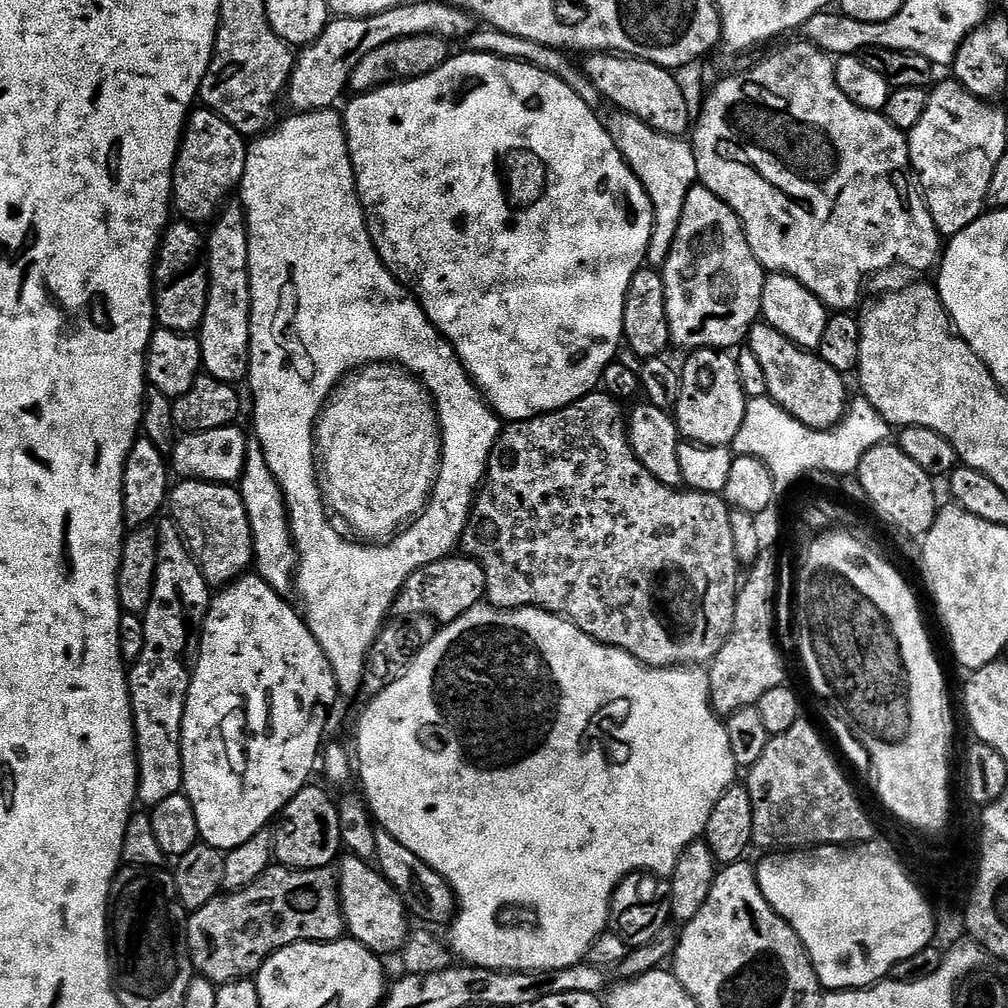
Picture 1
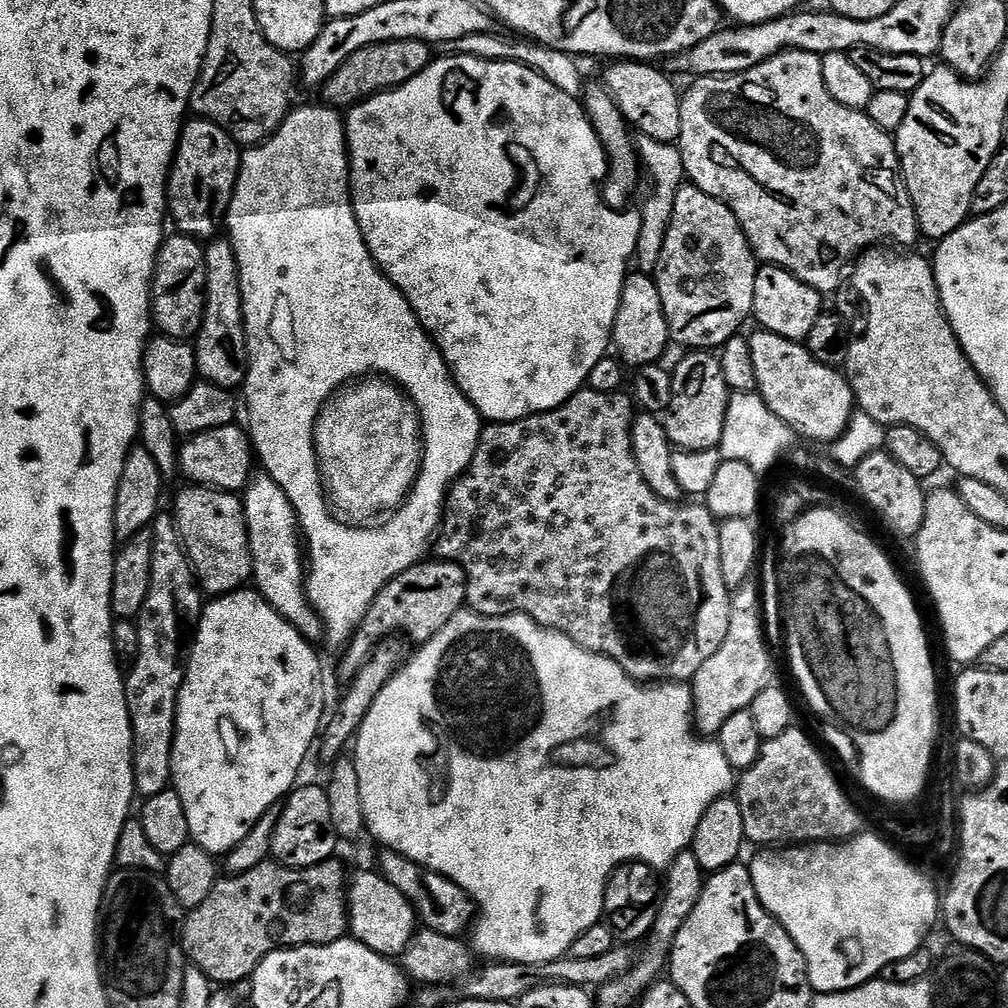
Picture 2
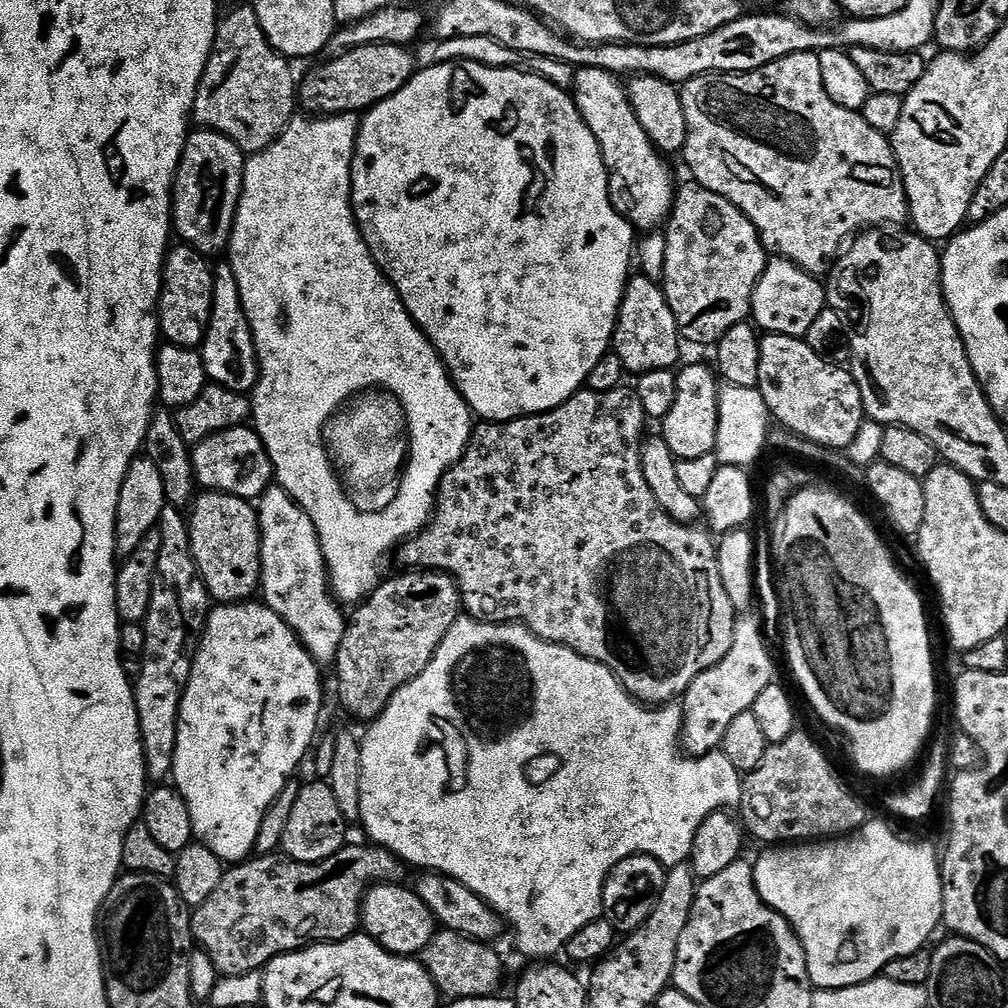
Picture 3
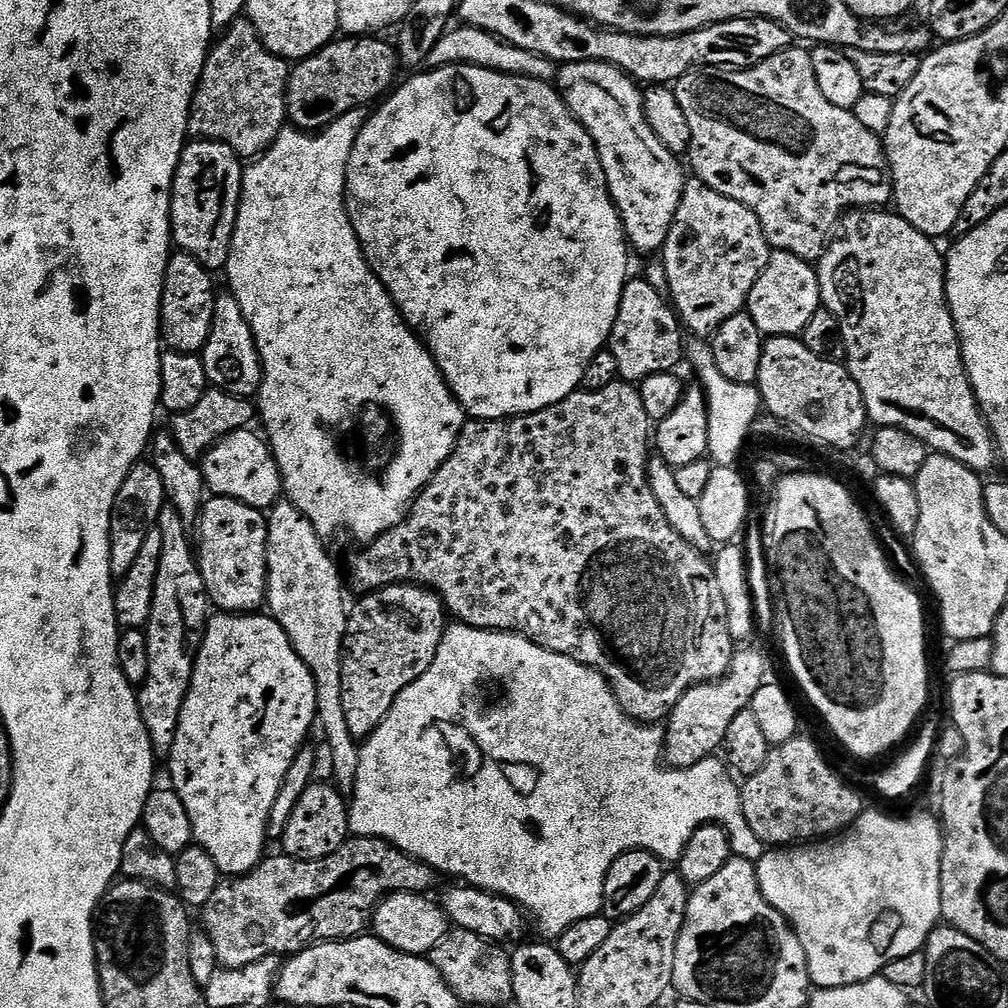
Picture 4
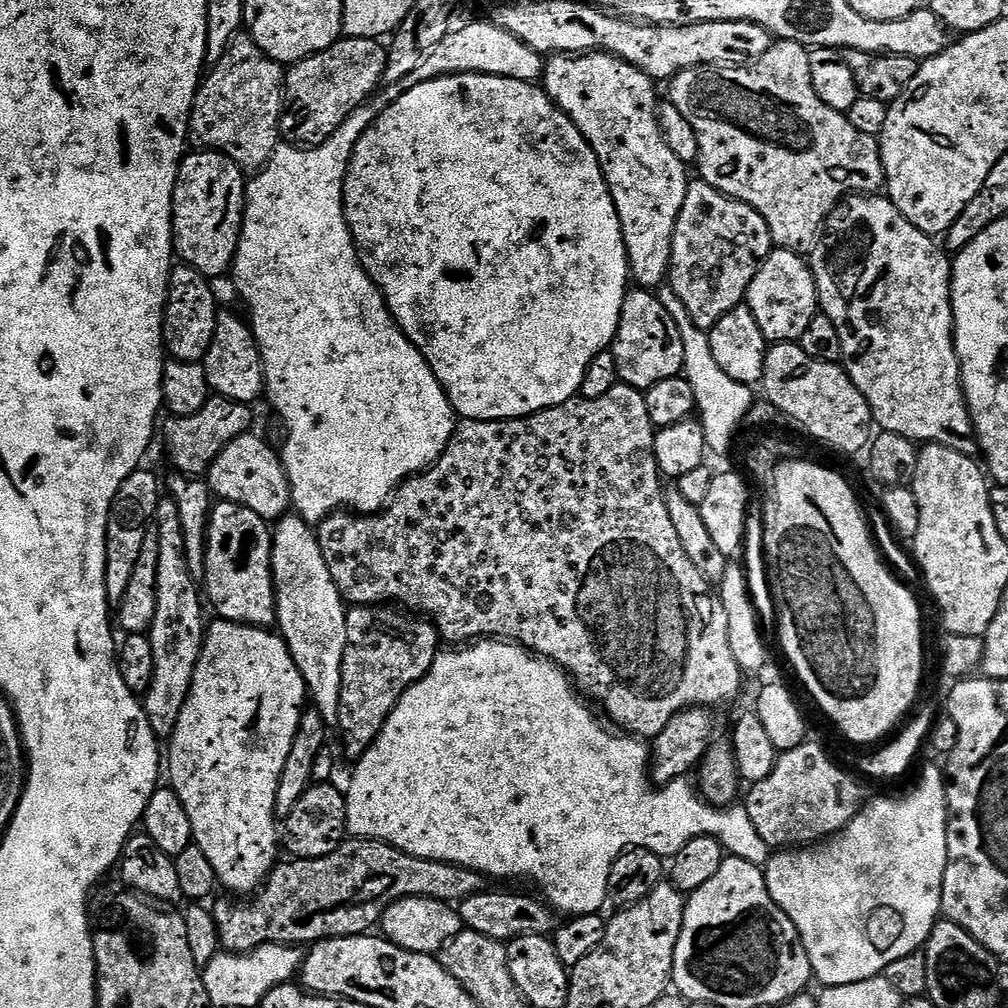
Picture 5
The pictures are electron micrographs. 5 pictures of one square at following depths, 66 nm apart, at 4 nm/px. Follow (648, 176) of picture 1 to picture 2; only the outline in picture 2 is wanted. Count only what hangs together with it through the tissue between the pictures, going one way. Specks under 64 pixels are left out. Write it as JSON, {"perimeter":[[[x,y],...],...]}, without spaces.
{"perimeter":[[[641,139],[638,144],[638,160],[643,171],[652,179],[652,197],[642,207],[640,238],[636,247],[635,263],[639,271],[652,274],[659,269],[662,250],[668,233],[668,223],[672,221],[675,198],[680,185],[686,180],[686,163],[676,144],[663,144],[657,140]]]}

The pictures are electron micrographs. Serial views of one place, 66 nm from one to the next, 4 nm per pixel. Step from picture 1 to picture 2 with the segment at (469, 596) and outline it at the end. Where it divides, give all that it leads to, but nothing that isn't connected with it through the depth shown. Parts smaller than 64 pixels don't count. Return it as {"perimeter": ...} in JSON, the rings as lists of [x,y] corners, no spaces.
{"perimeter":[[[428,558],[423,562],[406,569],[404,573],[393,578],[376,601],[364,614],[364,620],[347,645],[348,653],[340,664],[340,672],[348,679],[355,681],[372,652],[379,648],[385,640],[403,634],[409,641],[424,646],[465,607],[468,599],[468,576],[462,566],[450,560]]]}

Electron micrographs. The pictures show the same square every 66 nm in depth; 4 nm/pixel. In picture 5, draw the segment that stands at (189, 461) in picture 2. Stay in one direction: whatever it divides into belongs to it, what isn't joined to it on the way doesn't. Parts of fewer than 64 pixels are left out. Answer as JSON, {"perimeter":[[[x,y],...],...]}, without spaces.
{"perimeter":[[[245,434],[234,438],[229,444],[212,459],[206,473],[206,483],[213,495],[221,501],[229,504],[237,504],[254,514],[261,516],[263,520],[269,522],[279,521],[280,517],[285,515],[286,509],[290,504],[290,489],[288,487],[288,475],[284,473],[284,465],[281,457],[263,440],[260,436]]]}

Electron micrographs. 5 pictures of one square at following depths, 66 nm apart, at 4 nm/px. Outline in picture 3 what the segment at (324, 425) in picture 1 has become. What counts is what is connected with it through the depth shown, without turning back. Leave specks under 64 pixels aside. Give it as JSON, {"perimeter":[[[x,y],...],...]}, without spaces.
{"perimeter":[[[383,390],[357,399],[347,411],[329,420],[323,429],[328,455],[341,481],[369,508],[380,508],[380,504],[391,500],[392,480],[403,472],[408,459],[404,412],[398,401]]]}

